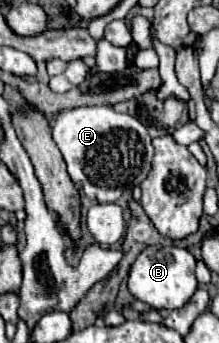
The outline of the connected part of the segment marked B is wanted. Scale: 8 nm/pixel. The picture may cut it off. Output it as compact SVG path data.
M152 244L140 252L136 262L130 268L128 274L128 290L134 298L150 304L156 310L176 310L182 308L198 290L198 282L194 276L196 258L186 250L178 246L160 246Z

